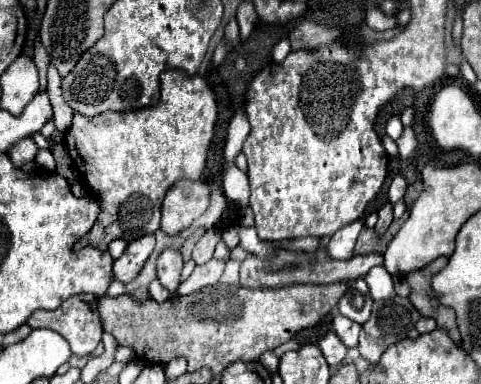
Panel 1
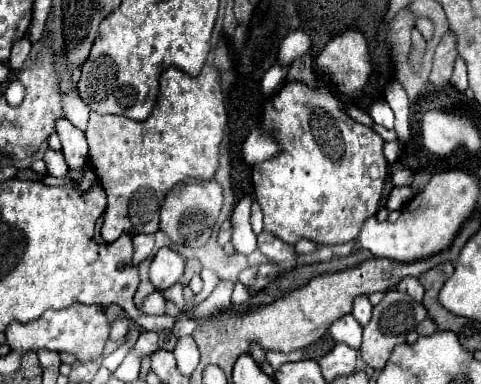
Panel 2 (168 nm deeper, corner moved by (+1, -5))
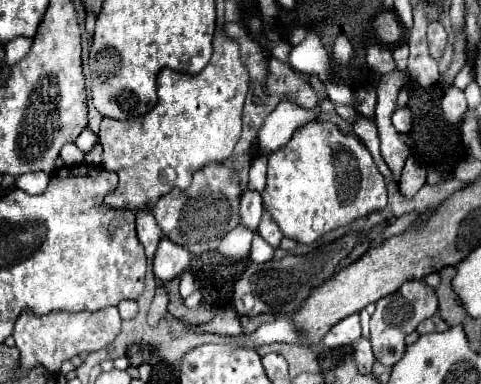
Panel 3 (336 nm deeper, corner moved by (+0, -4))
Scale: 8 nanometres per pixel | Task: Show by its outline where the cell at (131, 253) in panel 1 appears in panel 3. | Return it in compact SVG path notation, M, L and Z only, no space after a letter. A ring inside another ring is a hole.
M137 210L137 238L143 244L147 258L151 260L161 240L161 228L157 226L151 210Z

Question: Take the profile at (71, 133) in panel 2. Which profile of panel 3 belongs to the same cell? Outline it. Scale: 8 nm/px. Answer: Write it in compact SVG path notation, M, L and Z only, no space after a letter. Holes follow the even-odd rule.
M87 128L87 130L83 130L83 134L75 140L75 144L77 144L83 152L89 152L89 150L97 144L97 136Z

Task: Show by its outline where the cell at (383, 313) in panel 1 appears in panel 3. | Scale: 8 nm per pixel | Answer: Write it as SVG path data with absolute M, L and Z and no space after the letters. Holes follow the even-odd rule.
M409 280L397 292L381 298L377 302L375 314L371 316L371 338L369 338L373 344L373 354L377 362L385 366L397 364L405 352L405 336L411 334L421 320L431 318L435 310L437 310L435 290L427 286L423 280Z

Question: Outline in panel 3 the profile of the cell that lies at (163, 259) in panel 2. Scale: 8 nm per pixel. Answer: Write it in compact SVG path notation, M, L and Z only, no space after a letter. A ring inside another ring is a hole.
M161 238L159 248L155 252L155 260L153 260L155 278L159 278L161 282L169 282L169 280L181 276L187 270L189 262L191 262L189 250L171 242L169 238Z

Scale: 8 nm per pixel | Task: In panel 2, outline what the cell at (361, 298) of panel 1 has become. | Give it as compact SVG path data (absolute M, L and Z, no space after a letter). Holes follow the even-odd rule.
M356 297L352 303L352 317L360 323L366 325L372 317L372 303L368 301L368 297Z

